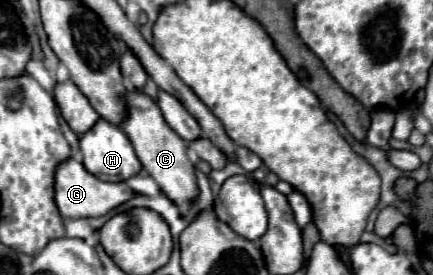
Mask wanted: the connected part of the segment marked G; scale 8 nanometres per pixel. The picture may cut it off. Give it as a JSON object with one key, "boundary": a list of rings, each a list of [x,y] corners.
{"boundary":[[[69,157],[61,161],[55,169],[55,205],[61,213],[61,217],[99,217],[115,209],[117,205],[125,203],[133,197],[133,191],[127,187],[127,183],[107,183],[91,175],[81,161]]]}

